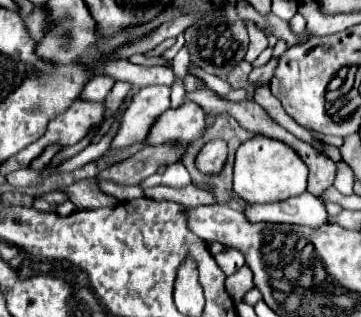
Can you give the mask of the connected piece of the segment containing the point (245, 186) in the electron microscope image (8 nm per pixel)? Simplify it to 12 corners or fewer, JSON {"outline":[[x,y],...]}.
{"outline":[[254,135],[236,151],[234,191],[248,205],[306,191],[306,163]]}

